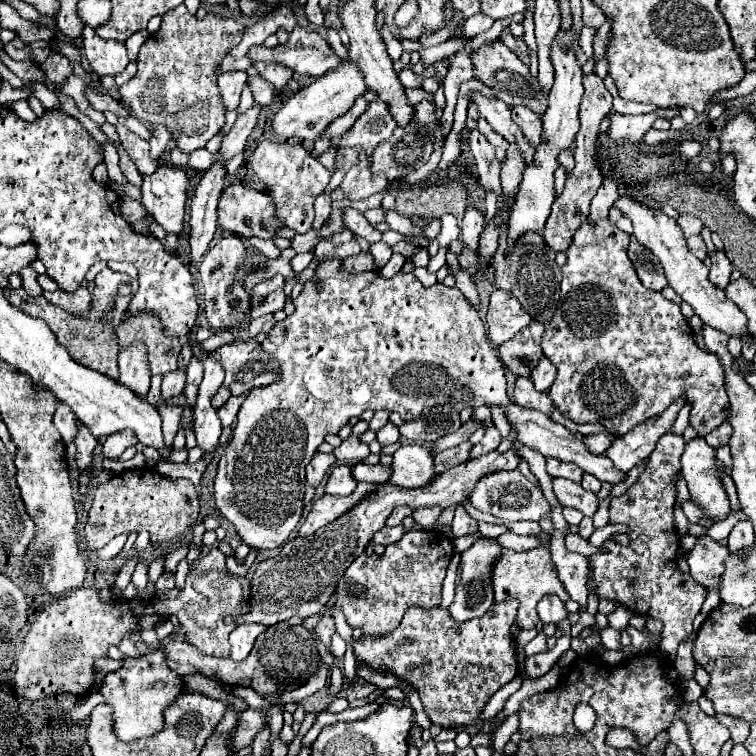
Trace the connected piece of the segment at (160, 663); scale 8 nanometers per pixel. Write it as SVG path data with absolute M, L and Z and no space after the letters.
M163 650L141 658L127 658L123 666L117 672L107 674L99 686L105 702L115 708L115 734L125 742L147 738L159 732L163 728L163 710L171 706L183 690L183 676L167 666L167 654Z

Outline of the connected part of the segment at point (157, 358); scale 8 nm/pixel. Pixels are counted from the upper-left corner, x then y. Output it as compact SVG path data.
M129 310L123 312L123 318L117 326L119 346L125 348L131 342L139 340L149 348L149 364L153 374L177 370L181 340L171 340L171 336L163 332L163 324L159 324L155 316L147 316L147 312L139 312L139 316L127 316L127 312Z

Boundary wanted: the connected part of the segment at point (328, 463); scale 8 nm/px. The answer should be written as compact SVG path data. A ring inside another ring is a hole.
M317 452L313 456L313 460L307 464L307 484L317 488L333 464L335 464L335 456L333 454Z

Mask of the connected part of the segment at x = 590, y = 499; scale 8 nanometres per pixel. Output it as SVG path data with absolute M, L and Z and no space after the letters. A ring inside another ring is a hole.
M553 478L553 490L555 490L557 500L559 500L563 506L575 508L575 510L579 510L583 516L589 516L589 518L595 516L595 512L597 512L597 508L599 508L597 494L585 490L581 484L575 484L575 482L565 480L565 478Z

